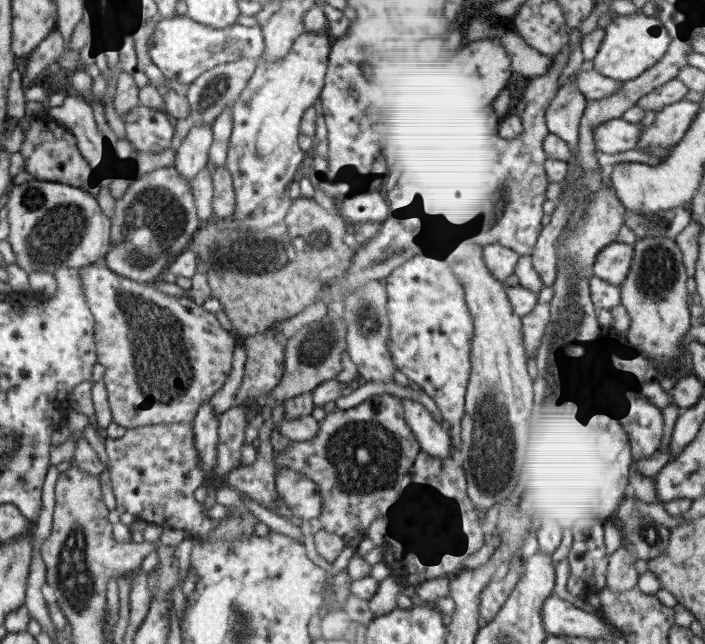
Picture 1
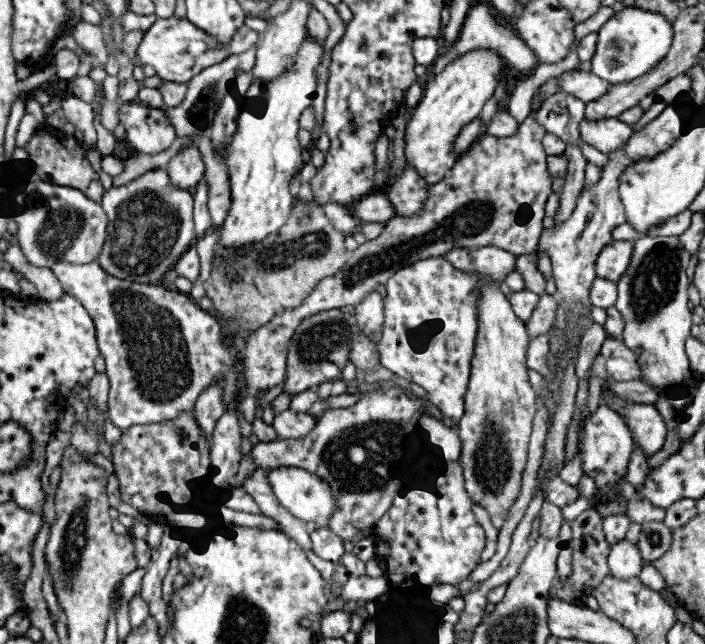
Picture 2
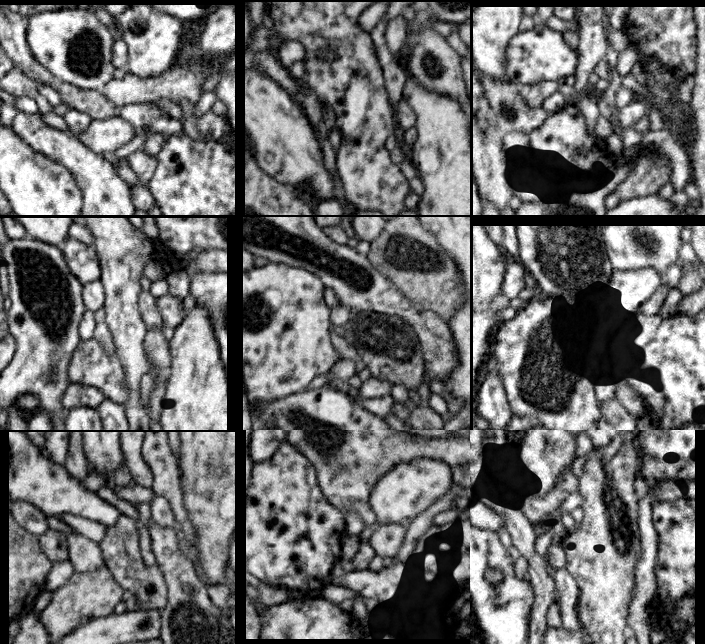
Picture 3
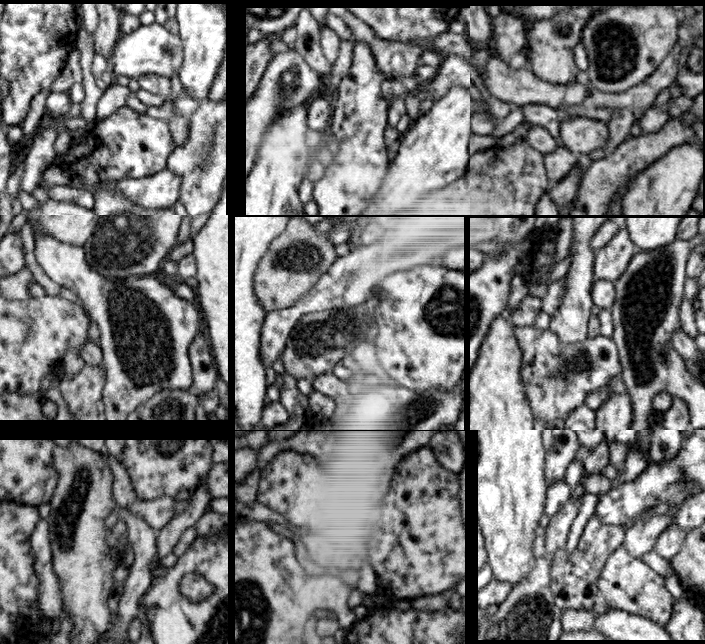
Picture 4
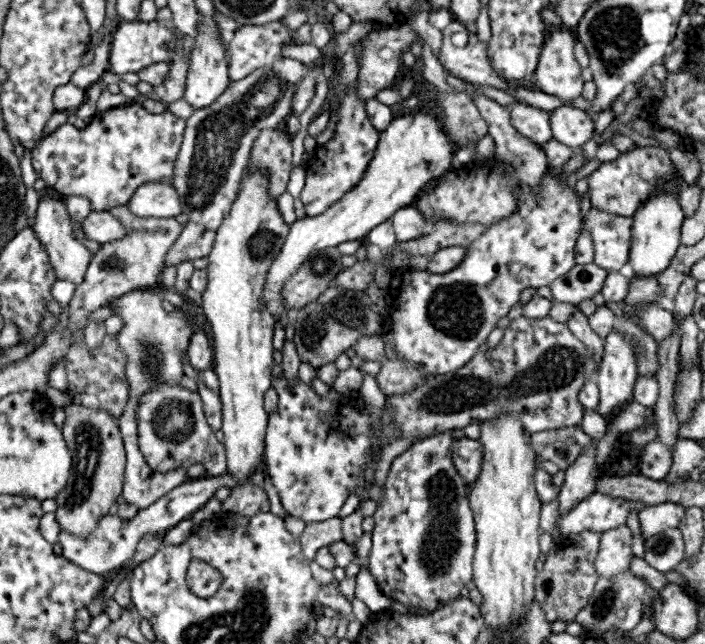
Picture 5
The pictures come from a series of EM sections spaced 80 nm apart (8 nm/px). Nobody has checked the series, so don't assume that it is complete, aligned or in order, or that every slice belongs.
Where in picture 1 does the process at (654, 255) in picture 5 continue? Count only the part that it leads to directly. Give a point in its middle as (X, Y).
(642, 189)

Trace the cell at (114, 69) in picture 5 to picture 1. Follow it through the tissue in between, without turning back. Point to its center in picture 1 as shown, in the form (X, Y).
(182, 49)

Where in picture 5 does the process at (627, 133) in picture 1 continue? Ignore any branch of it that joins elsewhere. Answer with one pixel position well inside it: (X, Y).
(570, 127)

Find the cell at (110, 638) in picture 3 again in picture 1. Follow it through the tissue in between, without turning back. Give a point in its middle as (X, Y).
(559, 618)

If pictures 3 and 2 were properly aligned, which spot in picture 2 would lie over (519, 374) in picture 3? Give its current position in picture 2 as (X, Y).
(187, 363)

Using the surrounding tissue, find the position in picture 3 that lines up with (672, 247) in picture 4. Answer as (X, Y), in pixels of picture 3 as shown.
(23, 247)

